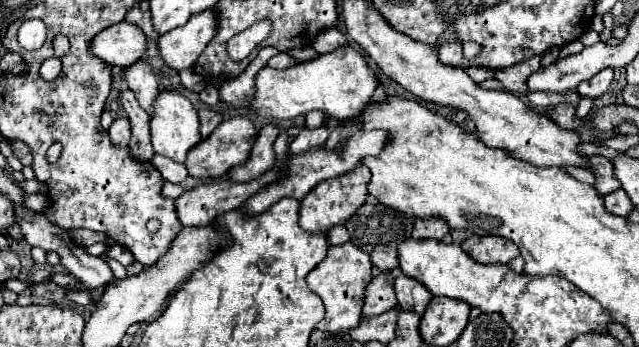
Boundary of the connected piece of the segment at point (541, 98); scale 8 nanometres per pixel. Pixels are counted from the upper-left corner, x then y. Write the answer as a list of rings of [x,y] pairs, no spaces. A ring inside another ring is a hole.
[[[526,93],[526,99],[532,103],[532,107],[550,107],[556,103],[574,103],[578,105],[578,93],[574,95],[550,95],[550,93]]]

